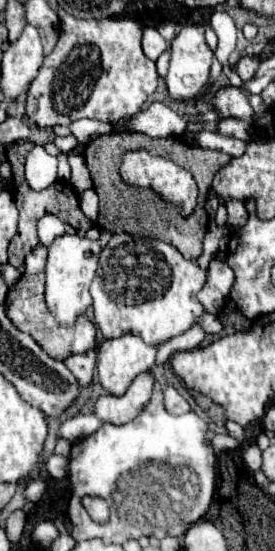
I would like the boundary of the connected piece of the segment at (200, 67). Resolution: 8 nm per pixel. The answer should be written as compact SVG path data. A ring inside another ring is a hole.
M183 27L171 41L171 63L165 77L169 95L175 101L187 101L201 93L209 79L213 51L205 43L203 27Z

